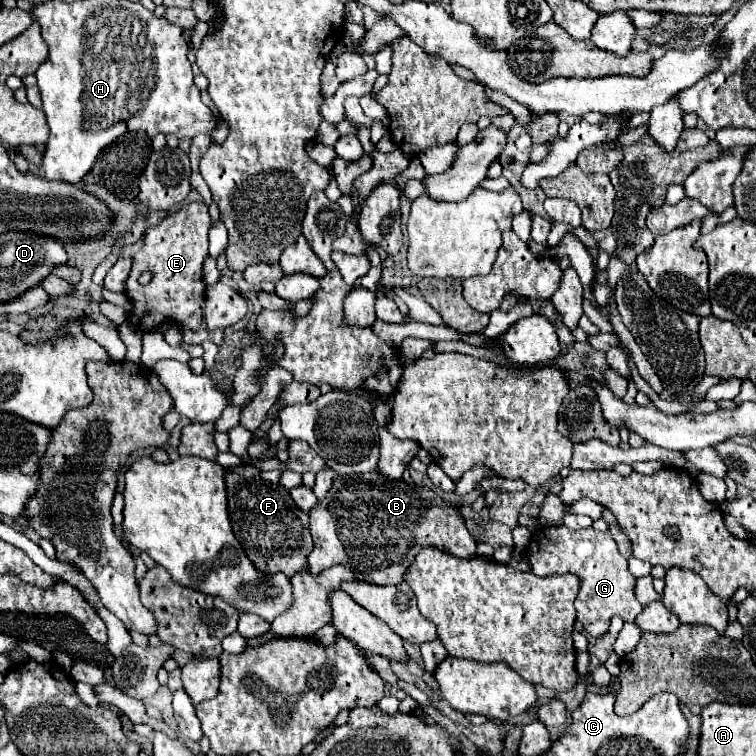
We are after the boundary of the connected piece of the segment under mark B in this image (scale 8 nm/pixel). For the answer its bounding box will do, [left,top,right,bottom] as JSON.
[308,473,476,585]

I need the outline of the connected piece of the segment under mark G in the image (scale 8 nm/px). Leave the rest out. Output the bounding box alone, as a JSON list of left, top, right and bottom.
[526,527,642,637]

